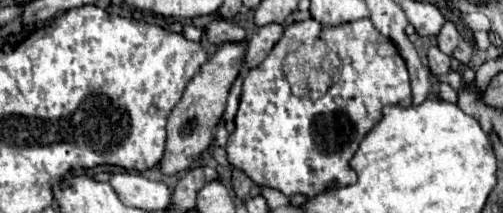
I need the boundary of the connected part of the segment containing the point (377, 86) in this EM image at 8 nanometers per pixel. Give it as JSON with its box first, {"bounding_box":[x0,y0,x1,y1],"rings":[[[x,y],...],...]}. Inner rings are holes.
{"bounding_box":[226,17,412,197],"rings":[[[312,17],[292,23],[270,55],[244,77],[236,129],[226,147],[228,161],[242,169],[256,185],[278,189],[284,195],[300,193],[310,197],[328,189],[334,181],[350,185],[356,181],[356,173],[348,161],[368,131],[382,119],[382,109],[388,105],[412,105],[408,71],[396,45],[392,45],[368,17],[338,25],[322,25]],[[300,37],[324,37],[324,41],[336,45],[342,61],[336,97],[328,95],[324,101],[304,101],[304,97],[296,97],[288,89],[284,69],[280,67],[284,67],[284,53],[288,53]]]}

